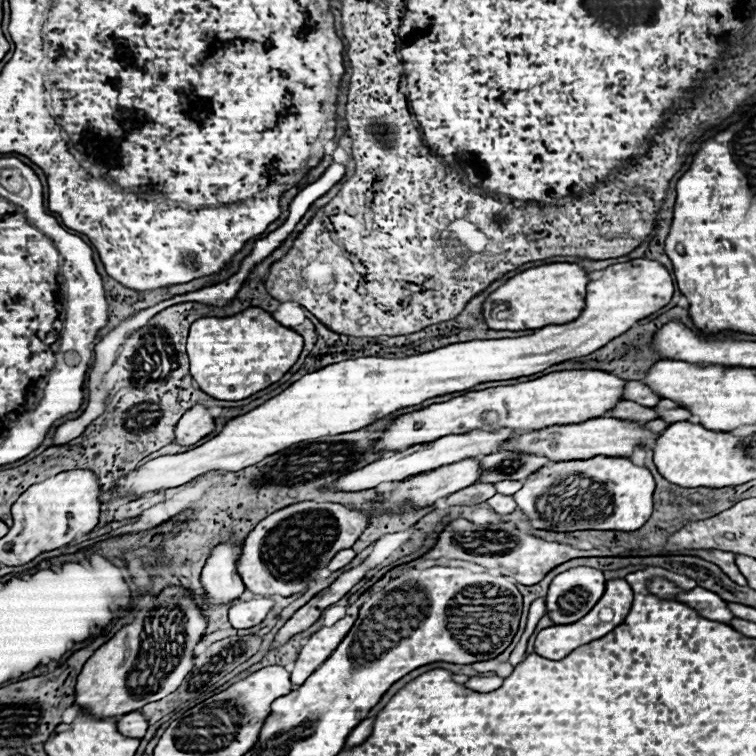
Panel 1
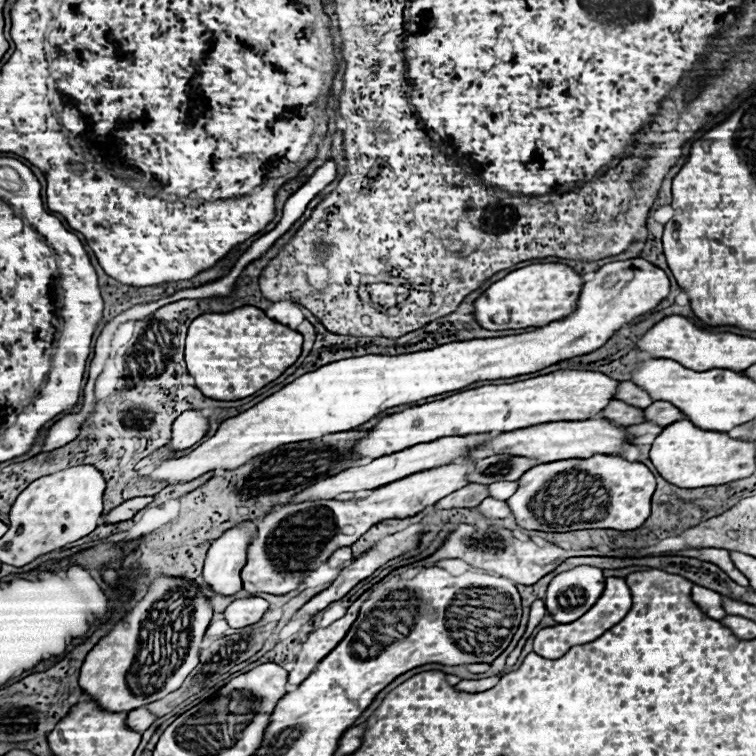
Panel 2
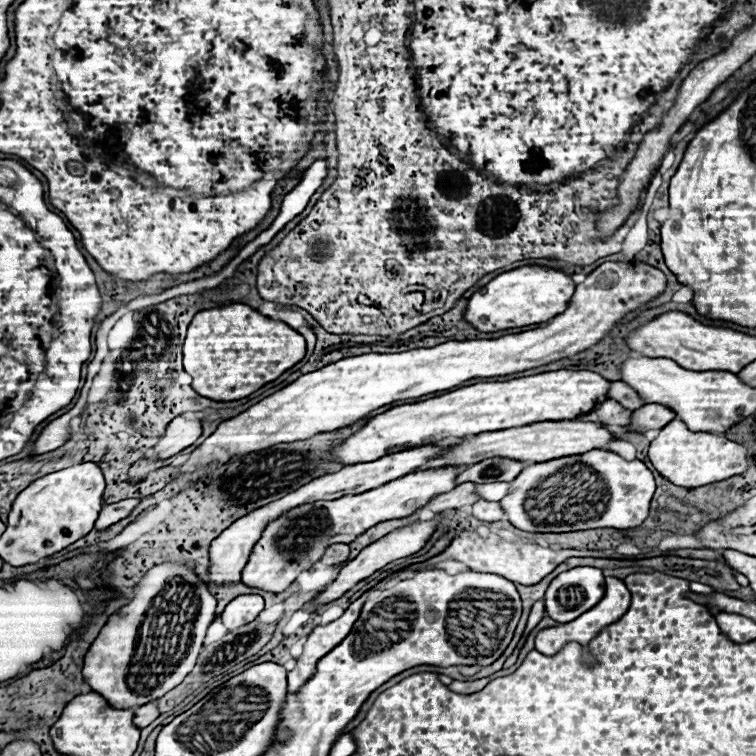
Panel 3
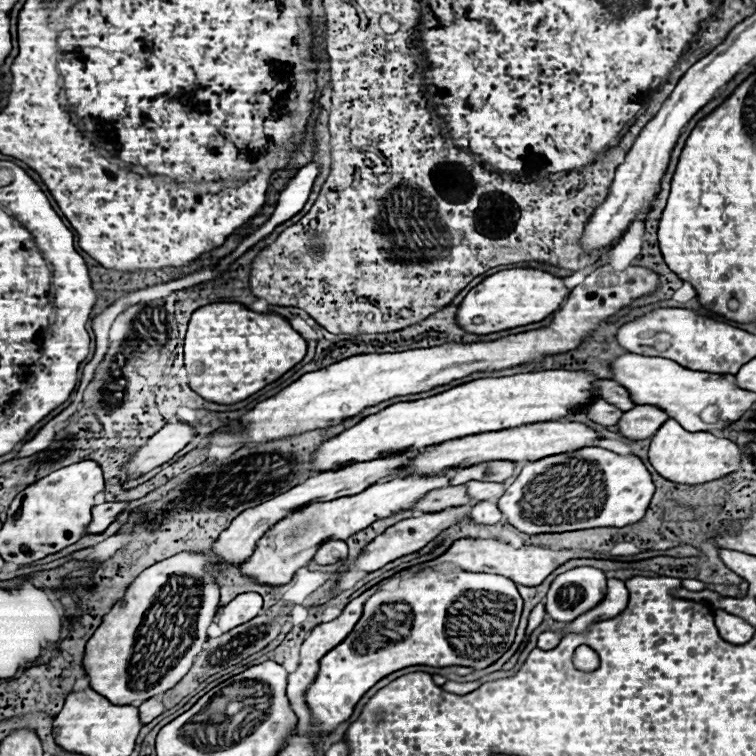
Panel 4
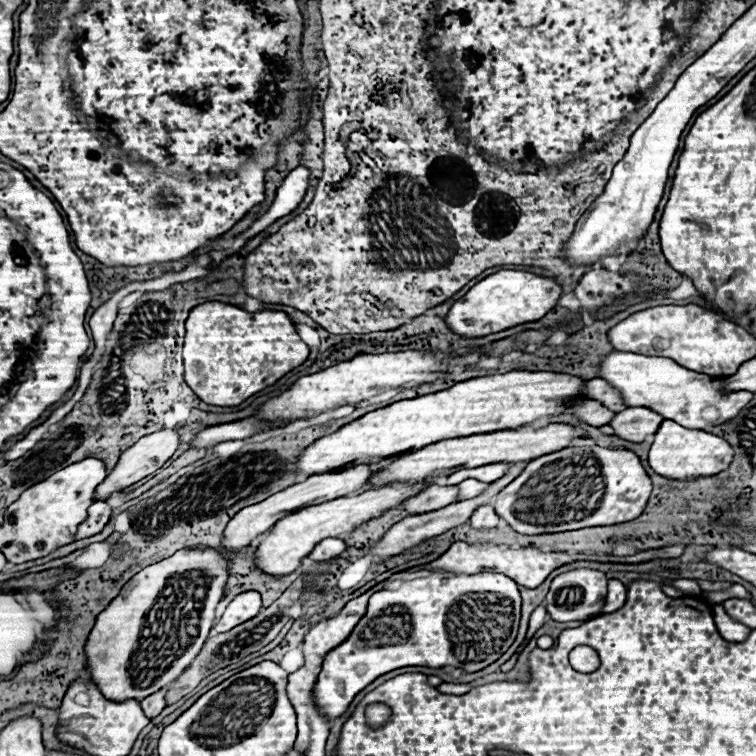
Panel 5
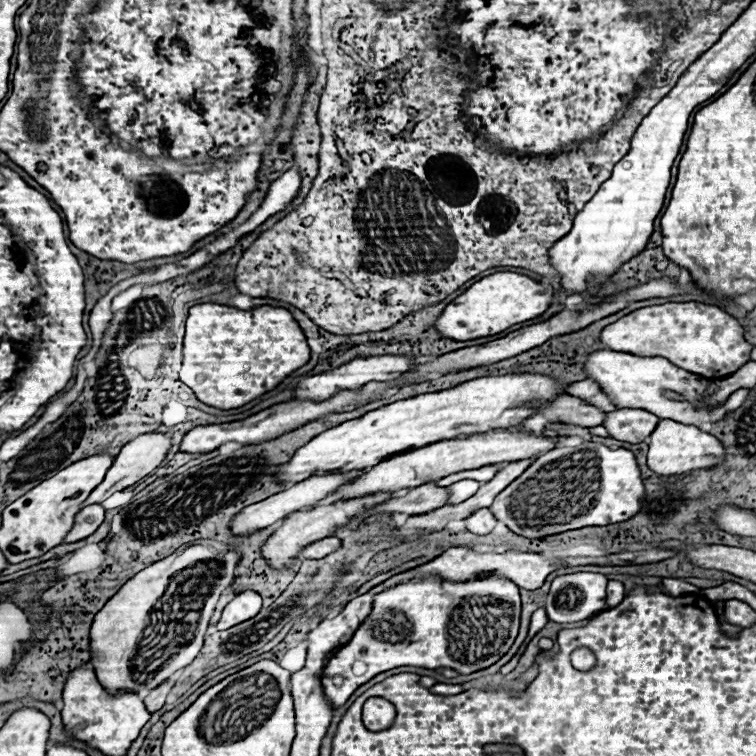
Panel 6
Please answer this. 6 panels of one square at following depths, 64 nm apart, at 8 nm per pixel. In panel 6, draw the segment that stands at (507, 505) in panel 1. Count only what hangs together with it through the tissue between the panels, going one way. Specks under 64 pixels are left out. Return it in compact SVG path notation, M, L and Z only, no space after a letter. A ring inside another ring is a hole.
M480 508L480 510L476 510L470 518L466 518L464 520L464 524L466 524L466 528L470 530L470 532L474 532L474 534L488 534L488 532L492 532L492 528L496 526L496 518L494 518L494 514L490 512L490 508Z

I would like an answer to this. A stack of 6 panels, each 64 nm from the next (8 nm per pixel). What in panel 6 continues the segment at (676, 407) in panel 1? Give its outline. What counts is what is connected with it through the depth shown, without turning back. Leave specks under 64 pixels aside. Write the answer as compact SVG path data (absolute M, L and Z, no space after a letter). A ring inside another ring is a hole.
M620 408L620 410L608 412L602 426L608 428L610 438L638 444L638 442L644 442L652 434L652 430L656 428L658 422L660 422L660 418L648 410Z

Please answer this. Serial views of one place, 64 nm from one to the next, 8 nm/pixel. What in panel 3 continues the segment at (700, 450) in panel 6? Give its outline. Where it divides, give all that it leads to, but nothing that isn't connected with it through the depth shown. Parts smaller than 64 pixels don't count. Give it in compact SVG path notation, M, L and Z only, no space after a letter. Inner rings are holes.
M678 418L660 430L658 438L650 444L648 458L664 478L684 488L698 488L698 486L722 482L732 476L744 474L748 470L748 452L742 444L710 432L692 432Z

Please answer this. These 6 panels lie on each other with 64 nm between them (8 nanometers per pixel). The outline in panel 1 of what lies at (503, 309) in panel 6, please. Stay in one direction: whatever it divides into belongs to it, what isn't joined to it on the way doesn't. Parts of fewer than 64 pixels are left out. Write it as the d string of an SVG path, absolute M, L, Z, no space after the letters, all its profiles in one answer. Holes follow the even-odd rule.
M556 262L530 268L516 274L488 296L488 300L484 302L484 318L494 330L538 330L550 324L572 322L584 310L584 294L588 282L588 272L578 264ZM508 308L514 310L514 316L508 320L500 320L498 312Z

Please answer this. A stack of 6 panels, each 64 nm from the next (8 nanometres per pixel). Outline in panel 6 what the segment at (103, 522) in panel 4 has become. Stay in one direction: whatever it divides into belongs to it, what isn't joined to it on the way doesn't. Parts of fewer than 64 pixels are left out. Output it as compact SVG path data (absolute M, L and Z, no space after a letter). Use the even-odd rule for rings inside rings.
M90 504L86 506L78 516L72 526L72 532L68 532L66 542L78 542L98 530L98 526L104 522L104 508L102 504Z

